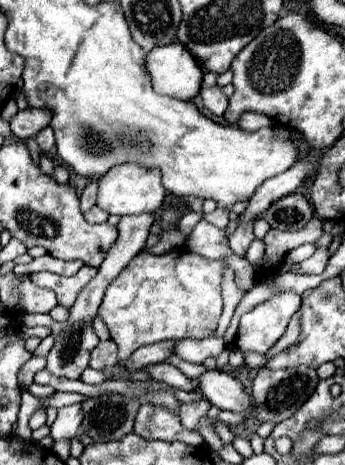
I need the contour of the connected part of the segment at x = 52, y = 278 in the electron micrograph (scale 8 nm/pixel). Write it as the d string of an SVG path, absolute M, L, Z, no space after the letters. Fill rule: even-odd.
M82 266L74 276L68 276L68 278L52 272L36 272L32 274L32 282L55 292L59 305L72 308L72 304L76 302L76 296L80 294L80 288L84 288L84 284L92 280L92 276L96 276L96 268Z

